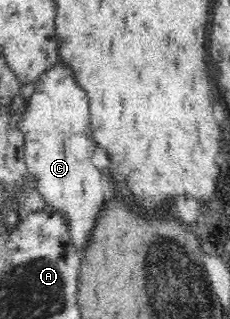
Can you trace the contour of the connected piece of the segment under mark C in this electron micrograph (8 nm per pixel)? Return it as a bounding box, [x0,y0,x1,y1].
[18,60,109,252]

